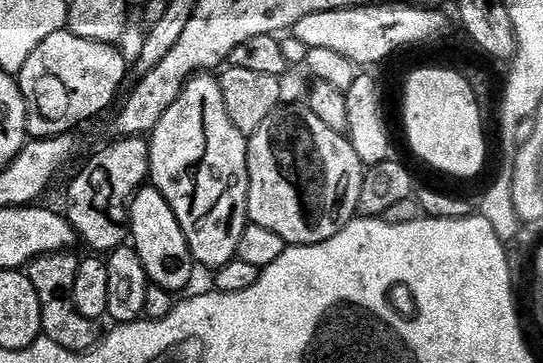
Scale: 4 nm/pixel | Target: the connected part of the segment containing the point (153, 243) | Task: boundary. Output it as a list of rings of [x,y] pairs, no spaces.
[[[152,184],[143,185],[142,189],[130,199],[129,237],[132,239],[134,251],[146,269],[151,283],[171,292],[179,292],[194,278],[196,263],[190,255],[188,240],[180,228],[180,220],[176,220],[176,212],[168,208],[168,200],[160,196],[160,192]]]

